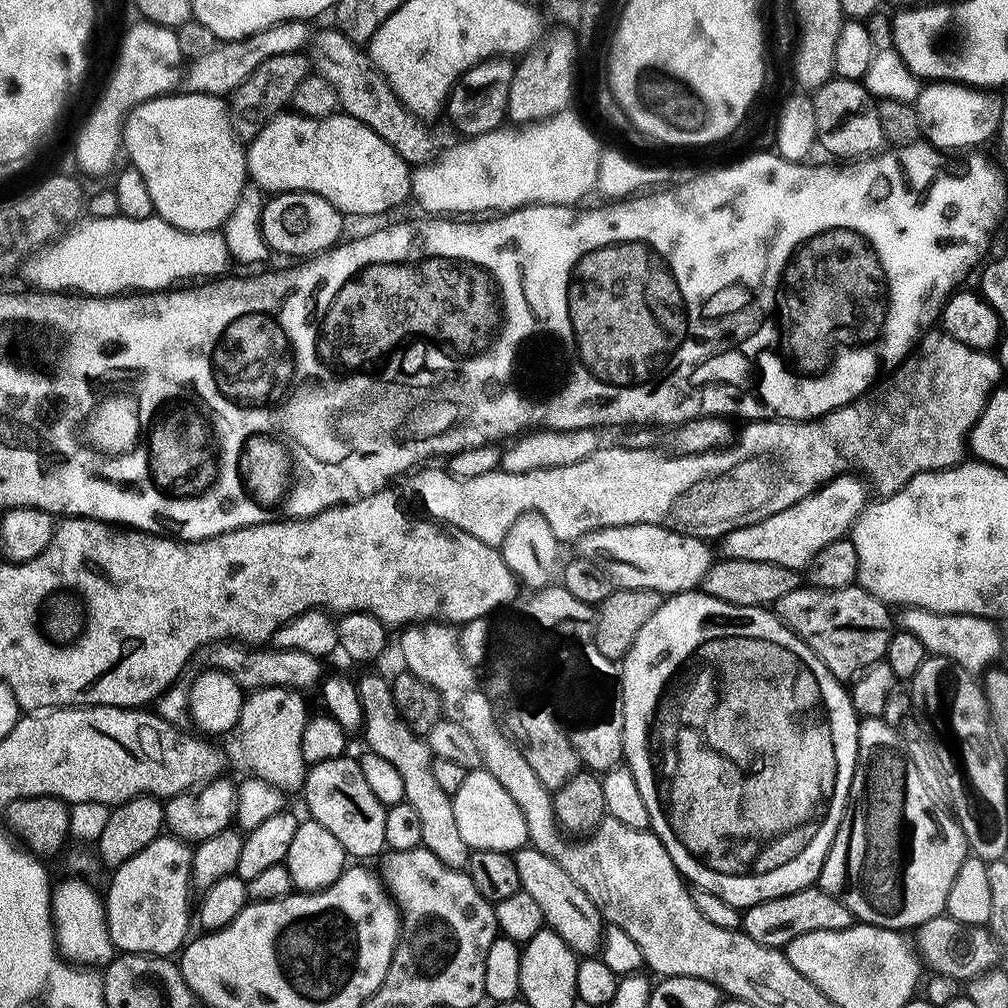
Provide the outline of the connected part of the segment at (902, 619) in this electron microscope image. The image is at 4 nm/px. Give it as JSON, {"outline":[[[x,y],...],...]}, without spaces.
{"outline":[[[907,607],[901,612],[904,613],[898,616],[899,627],[921,639],[925,653],[950,658],[955,664],[973,674],[983,673],[999,661],[996,659],[1000,656],[1000,632],[996,629],[995,619],[926,611],[925,608]]]}

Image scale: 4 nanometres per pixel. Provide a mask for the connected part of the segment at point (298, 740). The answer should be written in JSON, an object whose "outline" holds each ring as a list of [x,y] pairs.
{"outline":[[[262,688],[249,691],[242,702],[238,733],[244,760],[248,763],[247,771],[285,794],[299,793],[304,787],[302,730],[306,730],[310,709],[304,705],[303,698],[299,691],[291,688]]]}

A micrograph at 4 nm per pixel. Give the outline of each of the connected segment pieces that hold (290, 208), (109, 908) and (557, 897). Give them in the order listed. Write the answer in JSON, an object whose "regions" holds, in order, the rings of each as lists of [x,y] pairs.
{"regions":[[[[278,192],[265,203],[260,229],[273,253],[311,258],[341,243],[345,217],[326,198],[313,192]]],[[[161,834],[146,846],[146,850],[138,850],[134,858],[122,862],[111,876],[108,893],[103,893],[102,901],[114,948],[137,956],[168,958],[179,953],[190,936],[188,892],[192,876],[192,848],[183,840]]],[[[531,846],[516,849],[514,861],[522,890],[538,906],[543,923],[552,931],[557,932],[573,952],[584,958],[591,957],[599,949],[602,939],[602,917],[596,911],[596,907],[586,898],[586,894],[574,882],[574,878],[570,878],[570,874],[566,874],[566,870],[562,870],[562,866],[557,860],[553,860],[551,856],[542,854]]]]}

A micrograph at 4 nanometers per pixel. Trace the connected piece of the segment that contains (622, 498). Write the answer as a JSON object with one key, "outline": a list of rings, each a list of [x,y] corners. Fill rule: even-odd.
{"outline":[[[942,330],[935,331],[929,331],[917,343],[899,368],[891,369],[871,391],[846,406],[803,422],[757,420],[745,423],[741,432],[739,429],[738,439],[727,448],[693,456],[663,456],[660,450],[651,448],[601,446],[594,454],[582,458],[582,462],[574,462],[570,466],[539,468],[529,472],[497,470],[478,477],[458,477],[443,467],[425,467],[420,470],[425,472],[415,473],[416,496],[431,519],[453,524],[474,538],[497,546],[506,538],[506,530],[514,526],[514,518],[527,512],[542,514],[561,542],[575,542],[590,530],[627,524],[657,524],[712,542],[730,530],[750,526],[778,510],[786,510],[786,506],[794,506],[794,502],[806,498],[806,494],[836,476],[863,474],[877,497],[892,496],[902,490],[910,478],[923,472],[955,468],[965,459],[968,433],[1001,383],[1000,362],[992,352],[979,352],[970,346],[962,346],[962,342],[950,338]]]}

